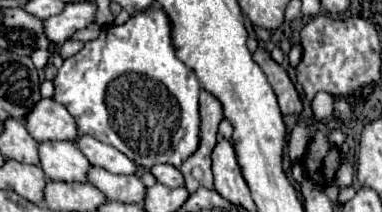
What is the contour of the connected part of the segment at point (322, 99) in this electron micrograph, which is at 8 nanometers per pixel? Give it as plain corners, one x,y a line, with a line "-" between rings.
318,92
311,103
311,107
316,119
322,120
333,112
333,97
326,92

